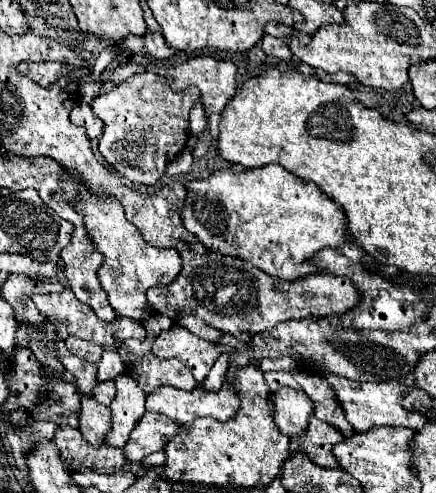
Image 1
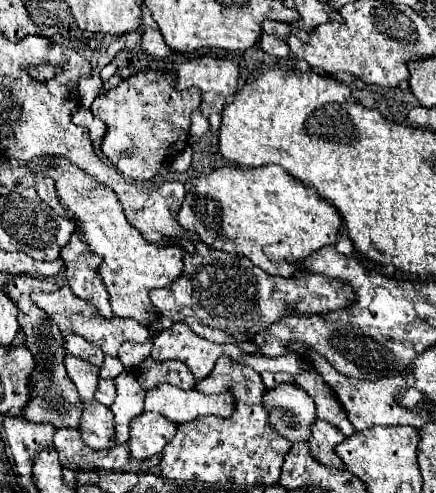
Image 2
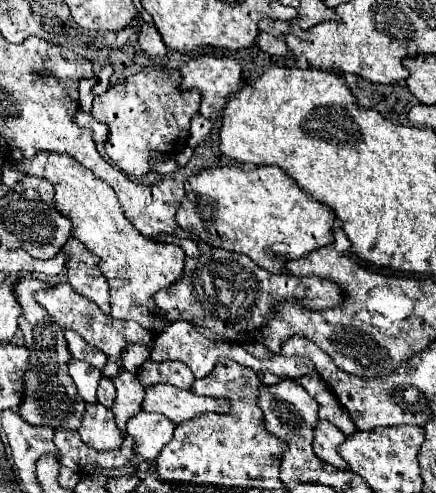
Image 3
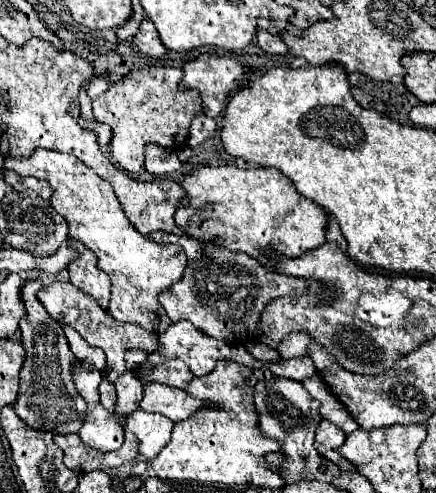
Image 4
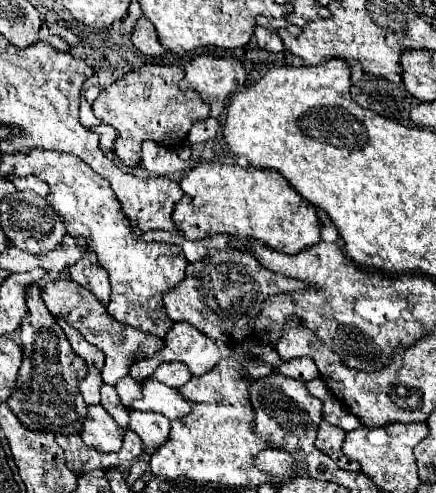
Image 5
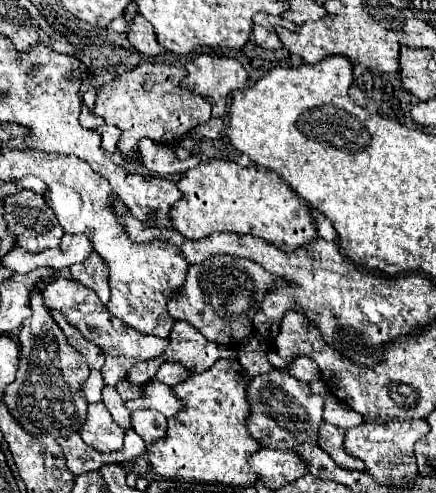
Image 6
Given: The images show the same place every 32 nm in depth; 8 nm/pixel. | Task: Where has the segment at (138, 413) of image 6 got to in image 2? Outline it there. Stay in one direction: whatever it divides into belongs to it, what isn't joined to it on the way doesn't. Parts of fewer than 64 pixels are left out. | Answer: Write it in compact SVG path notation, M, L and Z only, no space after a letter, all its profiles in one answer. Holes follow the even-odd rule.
M144 412L132 422L128 452L130 458L146 460L158 452L172 440L178 426L158 412Z

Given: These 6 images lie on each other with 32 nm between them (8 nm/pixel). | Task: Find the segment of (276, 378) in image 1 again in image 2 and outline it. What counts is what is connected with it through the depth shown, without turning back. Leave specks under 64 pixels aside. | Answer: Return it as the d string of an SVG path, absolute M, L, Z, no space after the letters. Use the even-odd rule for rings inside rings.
M264 372L264 374L262 374L262 380L264 380L264 384L266 384L268 388L278 386L278 384L284 384L284 382L298 386L296 380L294 380L294 376L290 376L290 374L270 374L270 376L268 376L268 372Z

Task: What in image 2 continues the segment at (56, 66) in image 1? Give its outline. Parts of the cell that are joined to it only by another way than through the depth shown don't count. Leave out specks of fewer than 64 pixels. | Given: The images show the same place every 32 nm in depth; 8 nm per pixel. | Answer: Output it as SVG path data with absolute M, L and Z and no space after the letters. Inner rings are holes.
M40 64L40 66L30 66L30 68L26 68L28 70L28 74L34 78L34 80L38 80L38 82L48 82L50 78L54 78L54 72L58 70L56 66L52 66L52 64Z

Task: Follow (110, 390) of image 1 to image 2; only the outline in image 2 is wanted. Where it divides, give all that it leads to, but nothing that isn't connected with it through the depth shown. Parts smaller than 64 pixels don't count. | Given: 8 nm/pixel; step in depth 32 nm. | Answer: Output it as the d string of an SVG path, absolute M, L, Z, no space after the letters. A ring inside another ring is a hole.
M100 380L98 388L96 388L96 394L94 394L94 398L96 398L100 404L104 404L104 406L110 406L110 404L112 404L112 400L114 400L114 396L116 396L114 380Z

